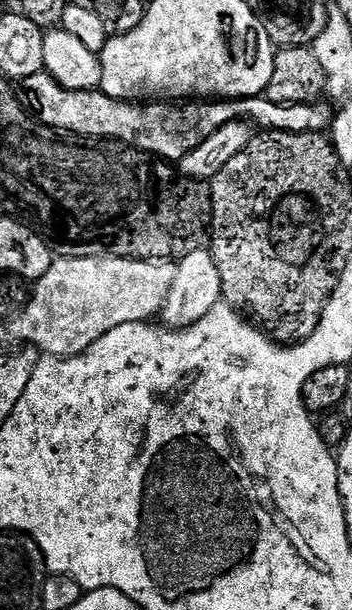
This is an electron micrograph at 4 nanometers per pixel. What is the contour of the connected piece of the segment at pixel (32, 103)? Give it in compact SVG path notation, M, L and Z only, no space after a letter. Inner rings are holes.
M45 71L21 81L16 93L21 104L45 128L46 125L50 128L47 130L63 129L66 132L63 134L73 135L78 139L113 139L166 163L181 162L182 157L196 151L196 147L200 147L204 139L208 139L216 131L220 131L220 127L233 121L245 119L255 126L262 125L258 127L263 130L279 133L322 133L332 120L332 109L322 105L323 103L314 103L309 107L277 105L267 101L265 96L206 99L201 103L127 103L112 99L101 91L65 89L56 84Z

